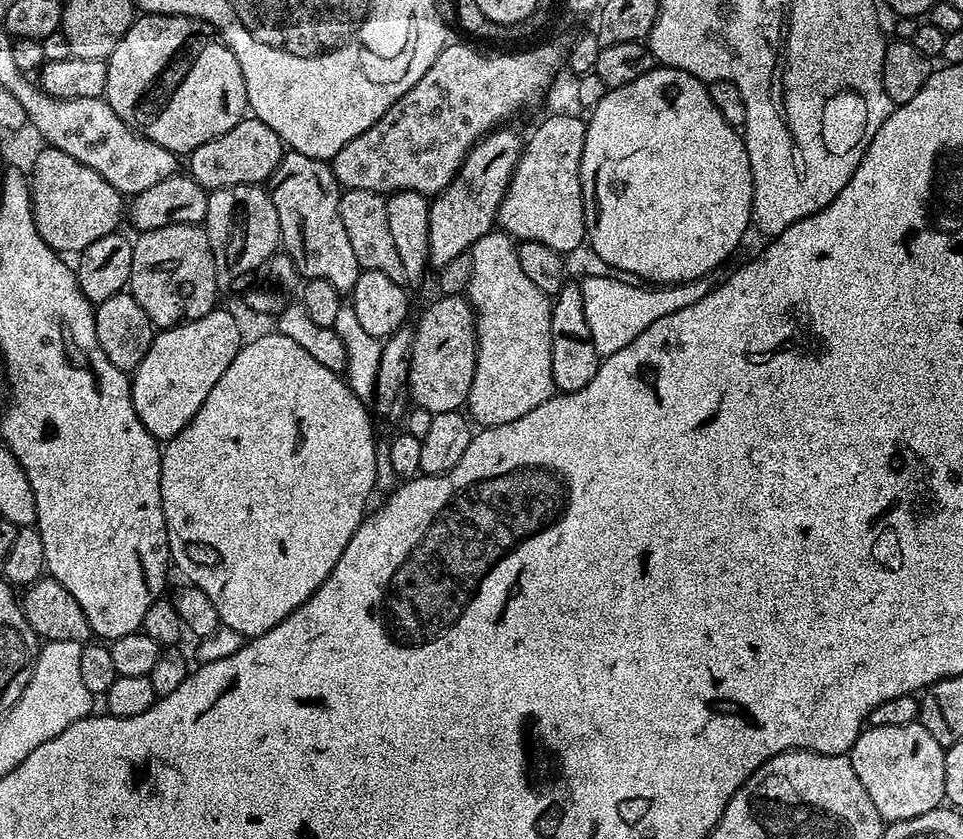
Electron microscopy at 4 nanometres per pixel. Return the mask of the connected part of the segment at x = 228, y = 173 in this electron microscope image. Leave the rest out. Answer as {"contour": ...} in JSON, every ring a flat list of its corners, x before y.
{"contour":[[245,118,238,122,238,126,226,130,226,134,218,134,218,138,210,138,210,142,202,142,202,146,194,149,187,157,187,171,192,179,209,190,243,184,263,185,264,179,267,181,280,165,285,151,284,141,270,130,270,126,255,118]]}

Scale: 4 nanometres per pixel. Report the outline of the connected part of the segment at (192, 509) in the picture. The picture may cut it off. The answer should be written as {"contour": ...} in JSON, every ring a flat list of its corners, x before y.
{"contour":[[275,330,269,332,269,336,260,336,257,340,250,341,249,344,247,341,241,347,240,353,234,358,234,362,230,362,230,366,226,366,226,374,222,374,222,378,218,378,214,390,210,390,210,394,206,394,206,402,202,402,198,414,194,414,192,421,175,438,163,445,160,454,162,514,166,518,166,534,168,535,168,550,171,563,174,565,175,571,177,568,185,576,183,579,187,583,194,585,198,590,202,590,202,594,206,594,206,598,210,598,210,602,214,602,214,610,218,610,218,618,221,625,229,627,230,630,236,630,244,638,261,636,266,634,266,630,274,630,274,626,278,626,278,622,282,622,290,613,298,610,298,606,302,606,307,602,318,590,318,586,322,586,322,582,326,582,326,578,334,570,334,566,338,566,338,558,342,558,342,550,346,550,346,542,350,542,350,538,354,538,354,530,358,530,358,526,364,521,366,509,369,507,368,499,371,498,372,487,376,484,376,436,372,433,373,417,370,415,370,412,370,417,368,417,366,404,351,392,345,377,341,373,332,372,326,366,322,366,322,362,318,362,318,358,313,358,311,354,306,354,306,350,302,350,302,346,298,346,298,342,293,342,291,338,286,338,281,332]]}

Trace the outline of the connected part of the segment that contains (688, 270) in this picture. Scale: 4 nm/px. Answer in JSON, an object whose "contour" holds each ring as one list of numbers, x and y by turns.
{"contour":[[654,66,649,72,642,74,642,78,634,78,634,82,626,82,626,86,608,89,602,102,598,102,598,106,590,109,589,116,592,117,587,117,586,120,586,142,582,146,580,167,587,247,592,247,593,254,602,263,612,267,609,269,632,278,639,278,652,286,671,286,686,284,689,280,705,279,709,275,707,272,714,271,739,246,740,239,747,234,748,228,750,232,752,224,752,171,744,137,737,128,730,126,730,122,726,122,726,118,722,118,718,106,714,106,710,98,708,84,677,68]]}

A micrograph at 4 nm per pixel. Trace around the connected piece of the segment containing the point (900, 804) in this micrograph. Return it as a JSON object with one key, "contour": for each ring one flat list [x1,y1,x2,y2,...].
{"contour":[[918,722,906,726,868,726,861,731,854,742,847,758,854,766,854,774,858,774,858,782,862,782,866,794,874,801,874,807,885,822,918,818,918,814,926,814,930,810,941,807,945,803,944,783,946,782,946,766,944,754,946,749,934,742,930,730,926,730]]}

